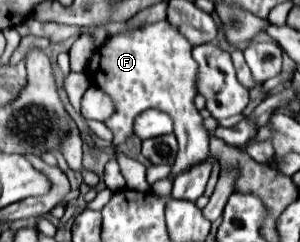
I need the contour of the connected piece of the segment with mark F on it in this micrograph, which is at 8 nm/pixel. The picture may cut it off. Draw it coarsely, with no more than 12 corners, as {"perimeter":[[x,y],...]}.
{"perimeter":[[168,21],[110,37],[86,75],[134,119],[174,119],[176,177],[208,159],[192,45]]}

